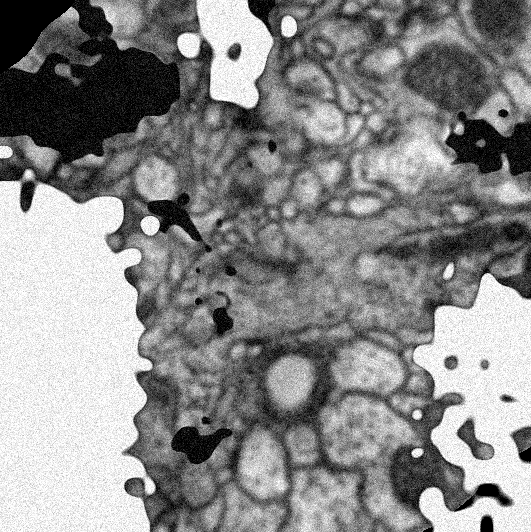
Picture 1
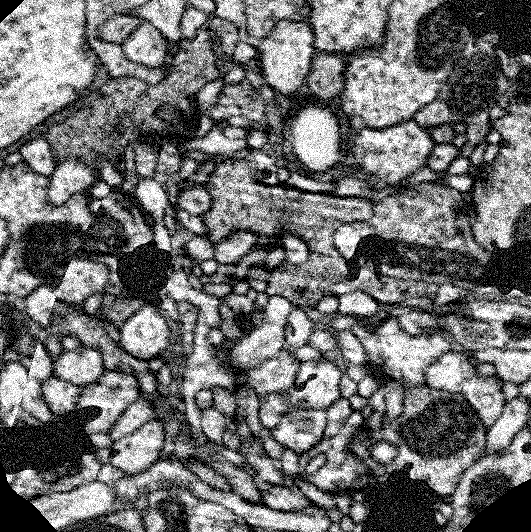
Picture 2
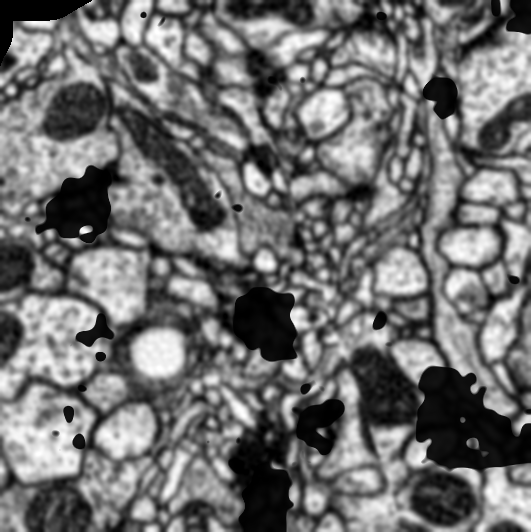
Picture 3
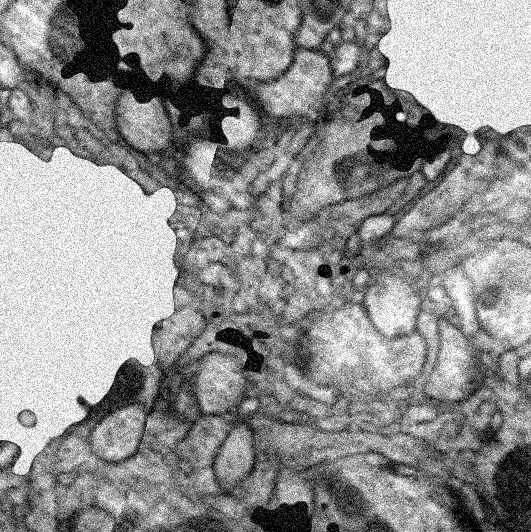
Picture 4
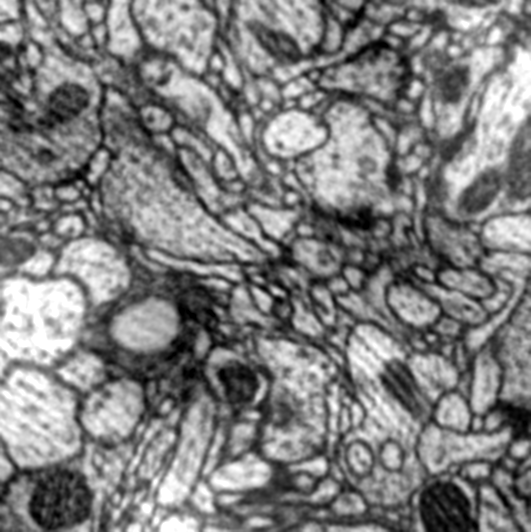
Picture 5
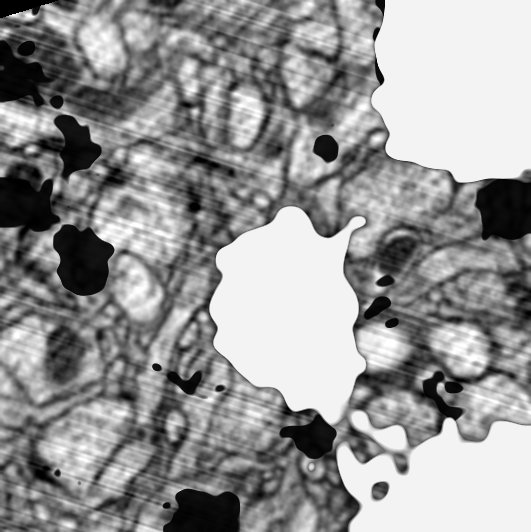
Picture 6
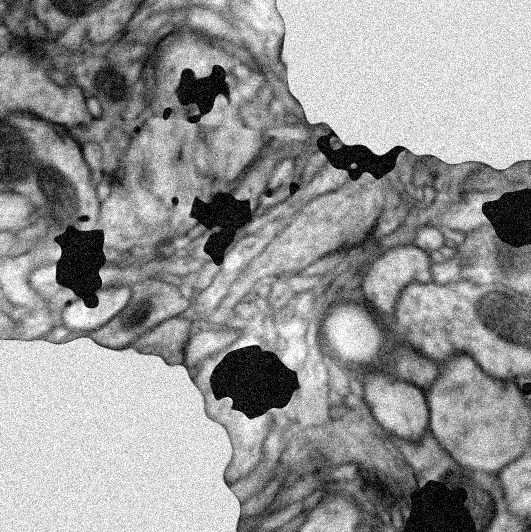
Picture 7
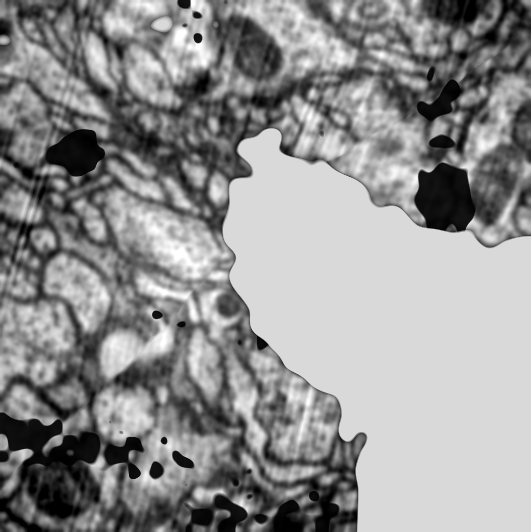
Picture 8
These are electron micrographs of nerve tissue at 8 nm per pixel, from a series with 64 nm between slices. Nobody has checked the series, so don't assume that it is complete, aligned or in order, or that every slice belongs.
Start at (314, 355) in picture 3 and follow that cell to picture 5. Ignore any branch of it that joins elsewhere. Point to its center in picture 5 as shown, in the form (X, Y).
(324, 300)

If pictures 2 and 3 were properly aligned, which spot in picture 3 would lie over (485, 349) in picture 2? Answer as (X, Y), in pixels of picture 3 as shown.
(179, 69)

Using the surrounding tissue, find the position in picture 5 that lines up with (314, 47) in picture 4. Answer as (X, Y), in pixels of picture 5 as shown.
(55, 255)

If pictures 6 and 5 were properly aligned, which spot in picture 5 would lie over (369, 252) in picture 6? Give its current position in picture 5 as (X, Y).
(261, 358)

